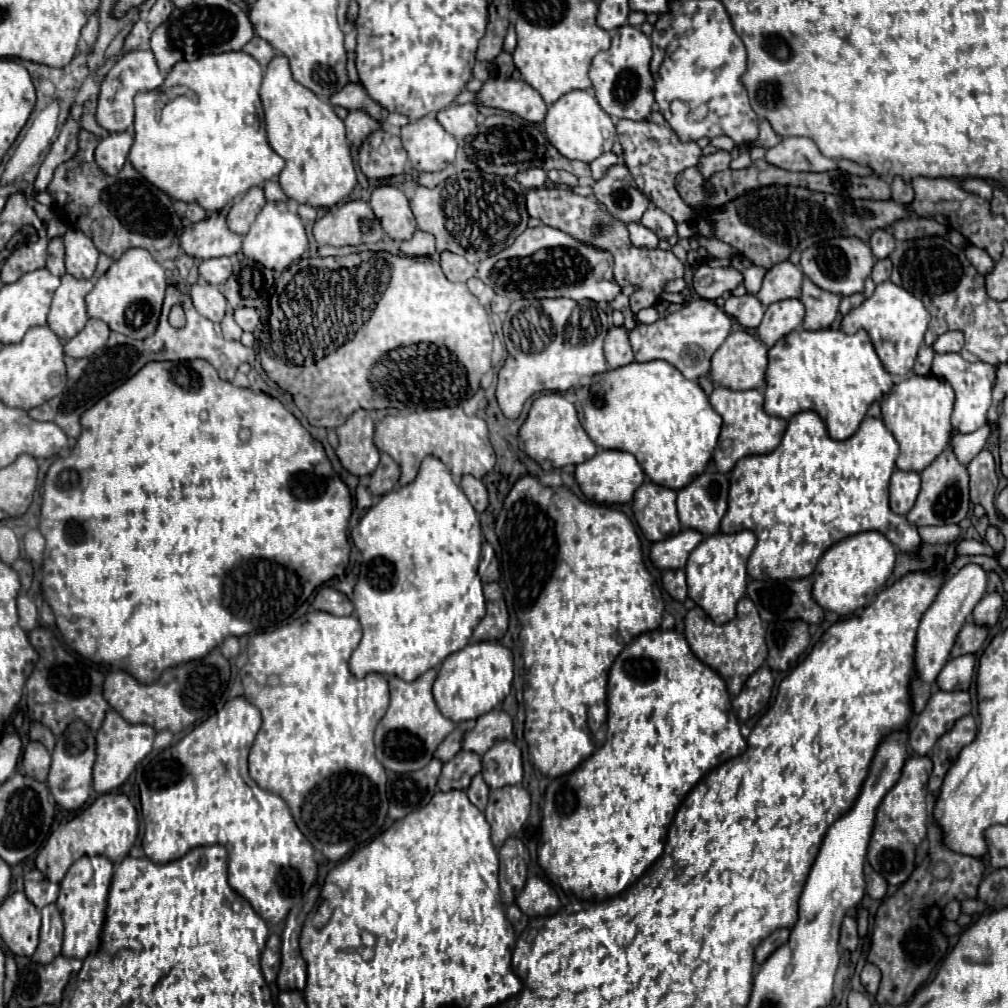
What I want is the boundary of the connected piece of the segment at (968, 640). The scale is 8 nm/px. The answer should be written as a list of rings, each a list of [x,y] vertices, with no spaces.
[[[967,623],[963,625],[963,629],[957,635],[957,641],[953,645],[951,657],[961,657],[967,653],[977,653],[981,649],[981,645],[987,639],[987,627],[977,627],[975,623]]]

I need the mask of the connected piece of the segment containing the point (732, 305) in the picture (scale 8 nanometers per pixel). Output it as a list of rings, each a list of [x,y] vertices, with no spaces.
[[[747,293],[743,297],[731,295],[723,309],[727,315],[735,317],[747,329],[757,329],[759,321],[763,319],[763,313],[765,313],[765,307],[761,305],[761,301],[751,293]]]

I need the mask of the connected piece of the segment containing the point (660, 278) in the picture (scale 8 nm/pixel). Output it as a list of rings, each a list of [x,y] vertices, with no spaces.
[[[543,187],[543,189],[529,189],[527,193],[527,211],[531,217],[541,219],[549,227],[557,227],[569,235],[573,235],[579,241],[585,241],[589,245],[595,245],[599,249],[607,249],[615,257],[615,281],[619,285],[635,285],[635,293],[631,299],[631,311],[639,313],[645,307],[653,307],[661,293],[665,291],[665,285],[681,275],[685,275],[685,263],[679,261],[671,251],[661,249],[637,249],[629,241],[629,233],[625,229],[625,223],[611,217],[603,205],[595,197],[583,197],[573,193],[569,187]]]

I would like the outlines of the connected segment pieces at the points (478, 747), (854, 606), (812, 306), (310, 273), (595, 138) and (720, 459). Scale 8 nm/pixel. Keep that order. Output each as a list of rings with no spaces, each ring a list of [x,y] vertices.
[[[491,711],[477,719],[477,725],[463,739],[463,751],[483,755],[495,741],[513,741],[513,723],[505,711]]]
[[[877,531],[857,533],[835,543],[825,551],[813,573],[813,599],[825,611],[835,611],[839,615],[851,615],[863,609],[875,599],[879,587],[883,587],[891,577],[895,567],[895,555],[895,545]]]
[[[807,277],[803,279],[803,295],[801,301],[807,309],[807,315],[803,319],[803,329],[817,331],[827,329],[835,321],[839,313],[839,301],[841,297],[835,293],[827,293],[819,289],[815,283],[811,283]]]
[[[361,251],[361,253],[351,253],[351,255],[347,255],[347,257],[323,257],[323,259],[321,259],[321,257],[307,257],[307,259],[301,259],[299,263],[295,263],[295,265],[289,265],[289,267],[281,273],[281,277],[279,277],[279,281],[277,281],[277,285],[275,285],[275,295],[273,295],[273,299],[271,299],[269,309],[271,309],[269,321],[267,321],[267,323],[269,323],[269,325],[267,325],[269,337],[261,337],[261,339],[259,339],[259,343],[261,343],[261,349],[259,349],[261,367],[263,367],[263,371],[267,373],[267,377],[269,377],[271,381],[275,381],[283,391],[289,391],[289,393],[293,395],[293,401],[295,401],[295,405],[299,407],[299,411],[301,411],[301,413],[307,417],[307,421],[309,421],[311,425],[315,425],[315,427],[325,427],[325,429],[329,429],[329,427],[339,427],[339,425],[343,425],[343,421],[347,421],[347,417],[349,417],[353,411],[357,411],[359,407],[361,407],[361,409],[387,409],[387,407],[395,407],[395,409],[399,409],[399,411],[457,407],[459,403],[463,403],[465,399],[471,399],[471,397],[479,391],[479,381],[481,381],[481,377],[491,369],[493,333],[491,333],[489,315],[487,315],[485,307],[477,301],[477,297],[467,289],[465,283],[451,283],[451,281],[443,275],[441,265],[439,265],[437,261],[433,261],[433,259],[429,259],[429,257],[401,257],[401,255],[393,255],[393,253],[387,253],[387,251]]]
[[[571,91],[571,93],[565,93],[559,101],[555,101],[545,115],[545,133],[547,133],[547,139],[551,141],[551,145],[555,145],[555,149],[563,157],[567,157],[571,161],[577,159],[583,163],[591,163],[599,155],[611,151],[613,143],[617,139],[615,123],[601,109],[601,105],[597,103],[597,99],[591,91]]]
[[[715,387],[715,391],[709,397],[713,409],[723,417],[723,429],[719,435],[719,445],[713,453],[715,465],[721,473],[729,473],[735,463],[747,455],[763,455],[763,453],[771,453],[785,429],[787,429],[787,421],[781,417],[771,417],[765,413],[763,409],[763,393],[761,391],[733,391],[727,387]]]

